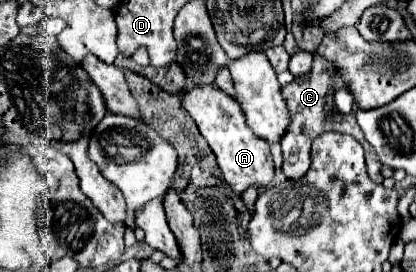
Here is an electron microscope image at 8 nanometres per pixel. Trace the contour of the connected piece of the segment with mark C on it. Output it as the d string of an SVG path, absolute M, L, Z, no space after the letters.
M314 50L314 62L312 62L312 70L310 76L298 76L294 78L294 82L290 82L288 86L282 86L282 96L286 100L288 112L290 112L290 128L286 132L286 136L282 136L280 144L282 144L282 152L284 152L284 164L282 164L282 172L286 178L290 180L298 180L302 178L308 168L310 168L310 142L326 132L326 130L336 130L336 132L346 132L352 134L366 152L366 168L368 168L368 176L382 184L382 176L380 176L380 162L374 154L374 150L370 150L370 146L366 144L360 126L356 124L354 112L358 110L358 104L352 104L352 112L350 114L338 114L338 120L330 118L330 108L334 108L334 92L338 88L344 88L350 92L346 80L342 80L342 72L338 72L338 68L334 68L334 64L330 64L330 60L326 60L324 56L318 56L318 50Z

